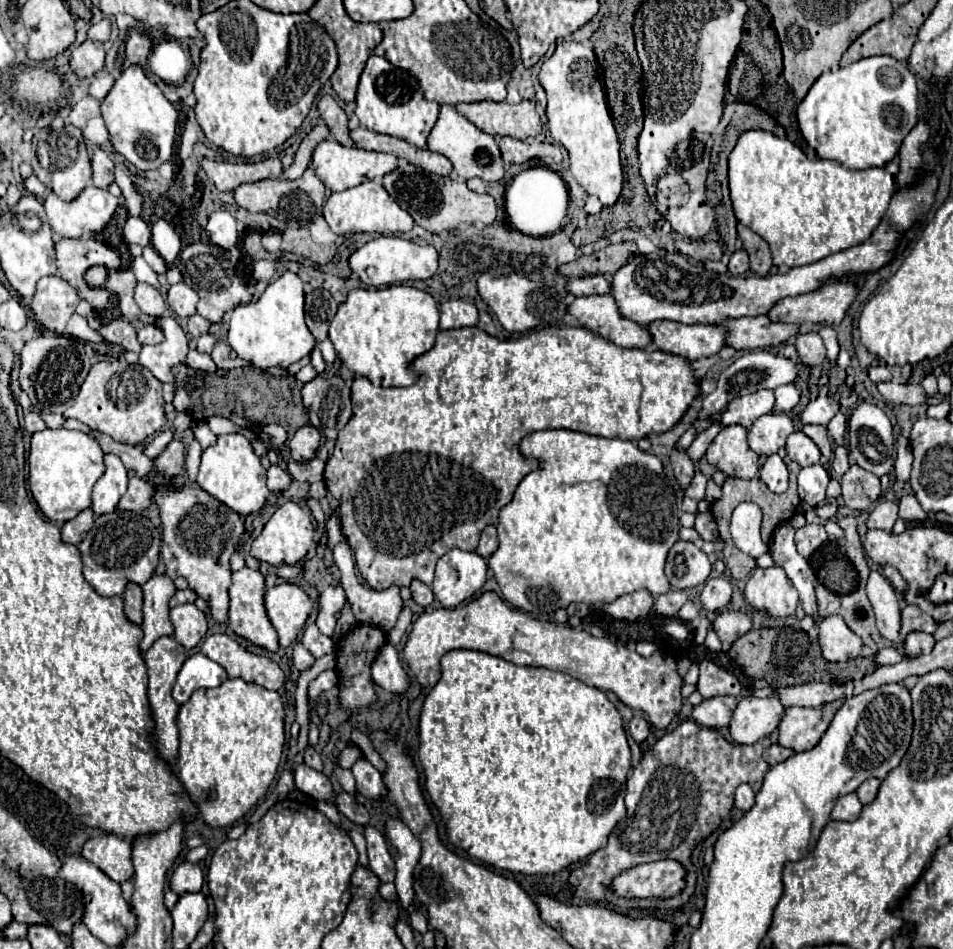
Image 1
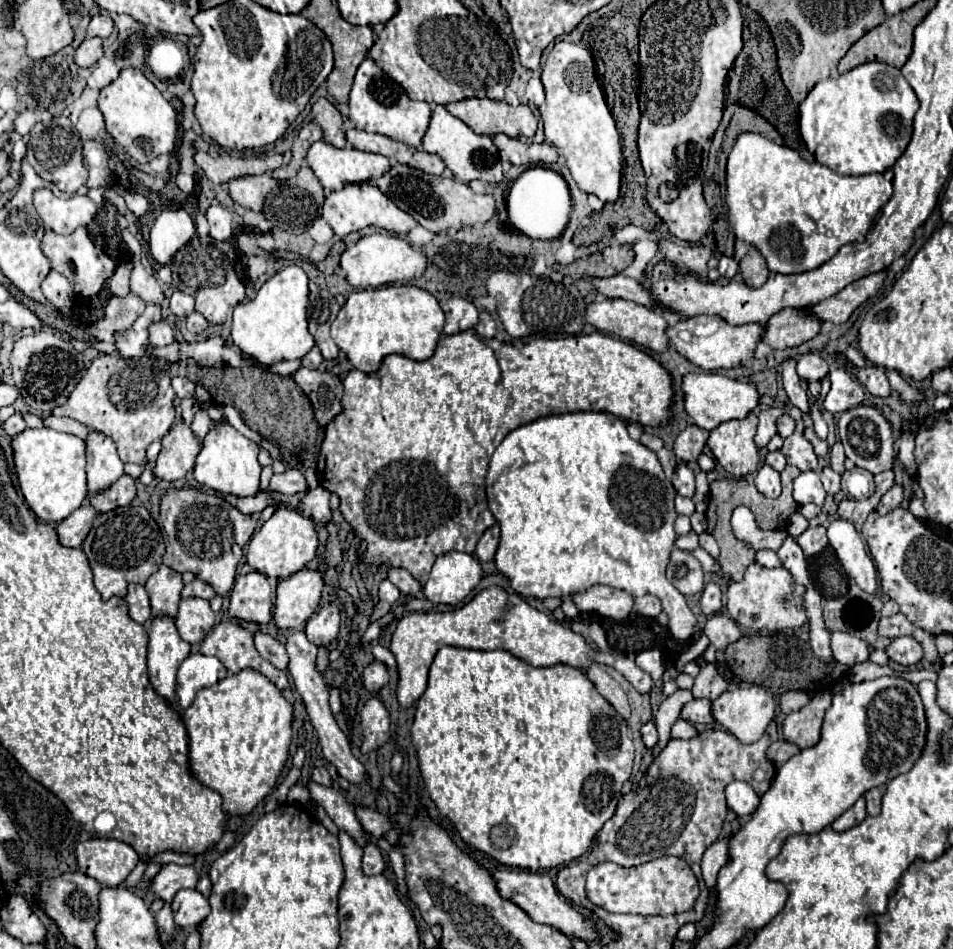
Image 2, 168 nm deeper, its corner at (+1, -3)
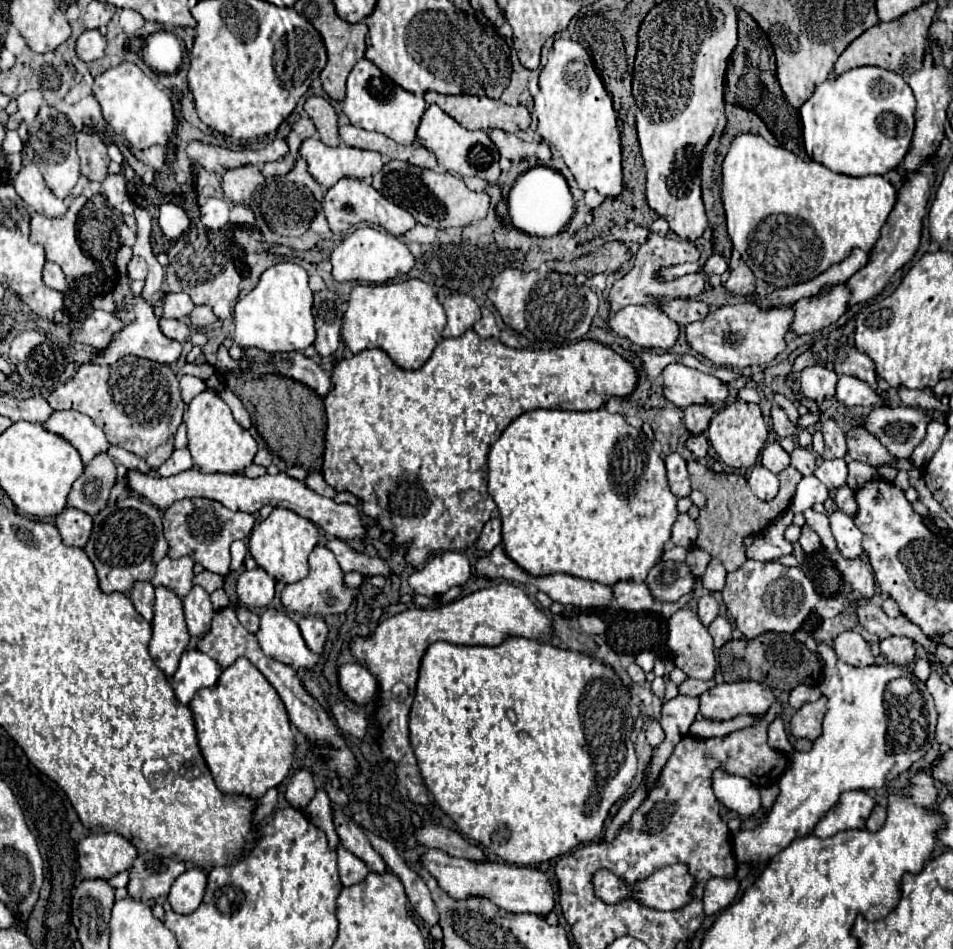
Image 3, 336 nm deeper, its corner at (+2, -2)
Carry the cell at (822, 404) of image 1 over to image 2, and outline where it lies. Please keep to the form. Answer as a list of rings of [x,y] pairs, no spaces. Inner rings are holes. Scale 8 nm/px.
[[[833,368],[829,372],[831,380],[831,390],[823,400],[823,410],[831,414],[845,412],[857,404],[863,402],[863,386],[855,382],[845,368]]]

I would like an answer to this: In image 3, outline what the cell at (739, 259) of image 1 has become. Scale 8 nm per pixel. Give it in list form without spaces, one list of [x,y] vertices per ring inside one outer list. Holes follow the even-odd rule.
[[[710,255],[710,257],[706,259],[702,271],[704,271],[706,275],[714,275],[714,273],[716,273],[716,275],[724,275],[724,273],[728,271],[728,265],[726,265],[726,261],[724,261],[722,255]]]

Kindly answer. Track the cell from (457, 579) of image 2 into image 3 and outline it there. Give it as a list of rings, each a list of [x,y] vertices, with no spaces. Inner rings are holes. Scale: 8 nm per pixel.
[[[446,551],[428,559],[420,569],[416,569],[408,583],[416,595],[442,595],[450,587],[464,585],[470,577],[470,561],[458,551]]]

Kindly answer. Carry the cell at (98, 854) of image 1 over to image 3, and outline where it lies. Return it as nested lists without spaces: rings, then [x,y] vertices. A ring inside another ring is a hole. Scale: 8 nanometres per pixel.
[[[118,833],[88,835],[78,843],[78,863],[80,863],[80,871],[84,879],[110,879],[112,875],[120,871],[128,871],[134,857],[136,857],[134,845]]]

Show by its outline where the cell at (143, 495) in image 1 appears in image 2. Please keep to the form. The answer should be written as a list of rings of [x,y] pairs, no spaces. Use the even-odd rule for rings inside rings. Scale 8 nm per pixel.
[[[123,474],[111,488],[107,488],[107,492],[101,492],[99,496],[89,496],[89,500],[97,512],[109,512],[119,506],[129,506],[135,496],[137,496],[135,480]]]

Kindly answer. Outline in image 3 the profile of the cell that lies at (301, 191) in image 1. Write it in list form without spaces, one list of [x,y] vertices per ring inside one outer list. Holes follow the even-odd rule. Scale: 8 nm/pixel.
[[[298,157],[294,169],[282,177],[262,177],[254,165],[228,169],[222,177],[222,191],[230,201],[242,203],[250,207],[258,217],[264,217],[272,231],[294,237],[300,237],[310,229],[310,221],[318,213],[320,201],[324,197],[320,185],[308,173],[306,161],[302,157]]]

